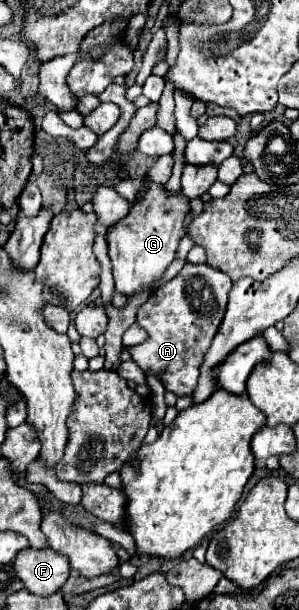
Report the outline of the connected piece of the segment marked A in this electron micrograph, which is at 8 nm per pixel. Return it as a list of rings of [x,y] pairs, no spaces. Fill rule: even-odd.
[[[185,264],[183,270],[153,290],[149,300],[139,308],[137,322],[147,328],[149,338],[139,346],[129,346],[131,358],[141,366],[145,374],[153,374],[161,380],[165,390],[177,396],[189,396],[199,378],[199,366],[203,354],[211,346],[213,336],[225,316],[231,278],[207,264]]]

